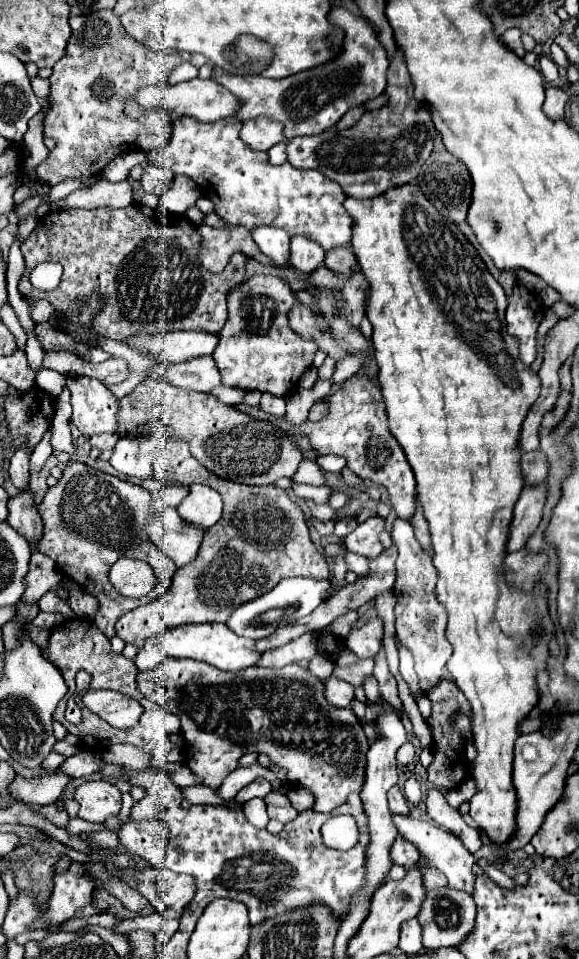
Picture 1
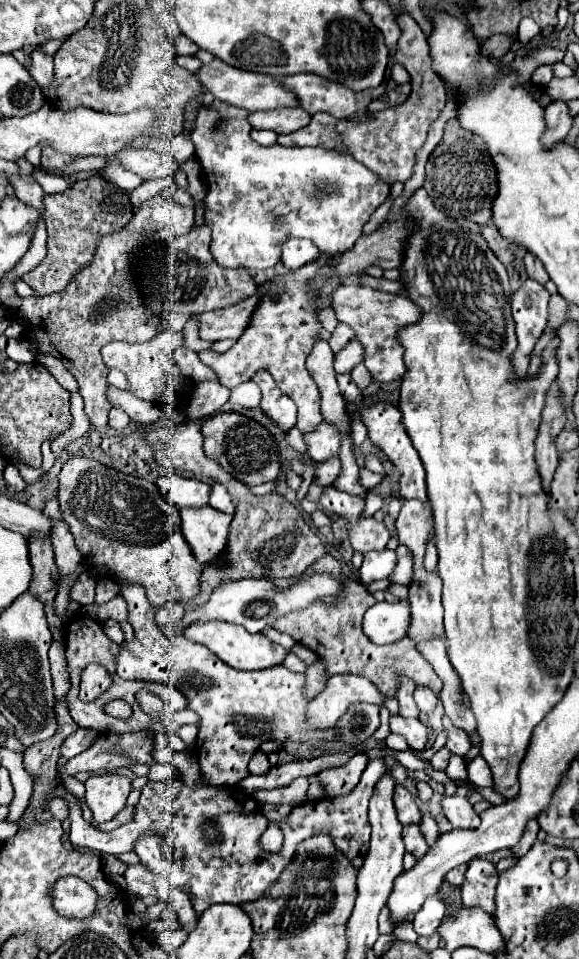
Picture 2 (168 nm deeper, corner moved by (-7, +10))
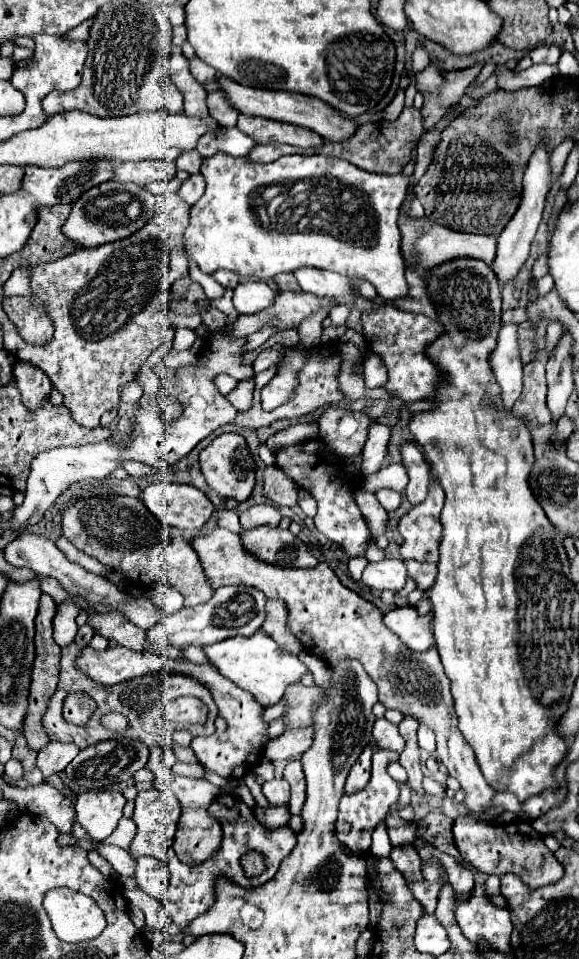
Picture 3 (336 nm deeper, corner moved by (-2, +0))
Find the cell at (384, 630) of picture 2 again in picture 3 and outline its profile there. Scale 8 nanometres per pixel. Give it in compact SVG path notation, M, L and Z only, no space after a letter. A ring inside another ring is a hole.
M414 606L396 608L388 614L384 614L384 624L400 636L404 644L408 644L410 650L424 652L430 650L434 644L432 636L432 612L426 616L420 616Z

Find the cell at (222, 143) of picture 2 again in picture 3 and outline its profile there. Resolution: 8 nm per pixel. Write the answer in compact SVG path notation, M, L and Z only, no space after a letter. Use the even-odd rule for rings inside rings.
M216 154L212 158L204 160L200 172L206 178L206 192L192 206L190 224L188 224L186 234L184 234L184 250L186 250L186 256L192 258L204 274L212 274L218 268L224 268L224 270L232 270L232 272L238 272L240 276L248 276L248 278L274 278L276 274L296 272L298 268L310 266L310 268L332 270L332 272L344 274L348 278L368 280L386 304L394 304L394 300L404 298L408 294L408 282L404 278L406 264L404 264L404 256L402 256L402 250L400 250L400 238L402 236L400 236L400 228L398 228L398 208L404 202L404 196L408 192L410 176L404 176L404 174L394 174L394 176L370 174L370 172L362 172L360 168L354 168L354 164L350 164L346 160L338 160L338 158L330 158L330 156L280 156L272 164L254 164L250 160L234 158L234 156L226 156L226 154Z

